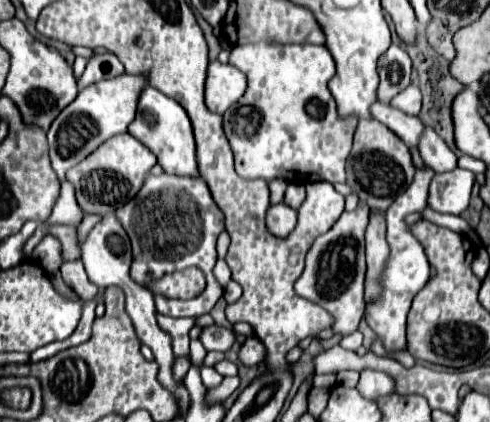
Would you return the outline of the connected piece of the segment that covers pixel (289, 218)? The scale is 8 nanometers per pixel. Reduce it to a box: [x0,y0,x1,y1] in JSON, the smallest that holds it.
[266,204,296,238]

